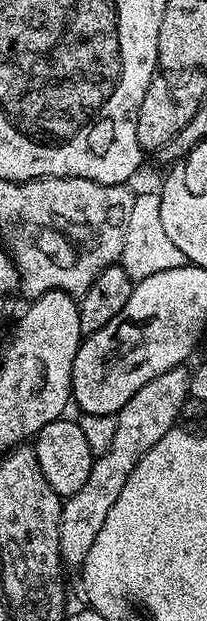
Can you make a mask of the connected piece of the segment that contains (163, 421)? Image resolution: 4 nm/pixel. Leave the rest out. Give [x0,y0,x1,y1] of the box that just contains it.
[59,366,190,569]

